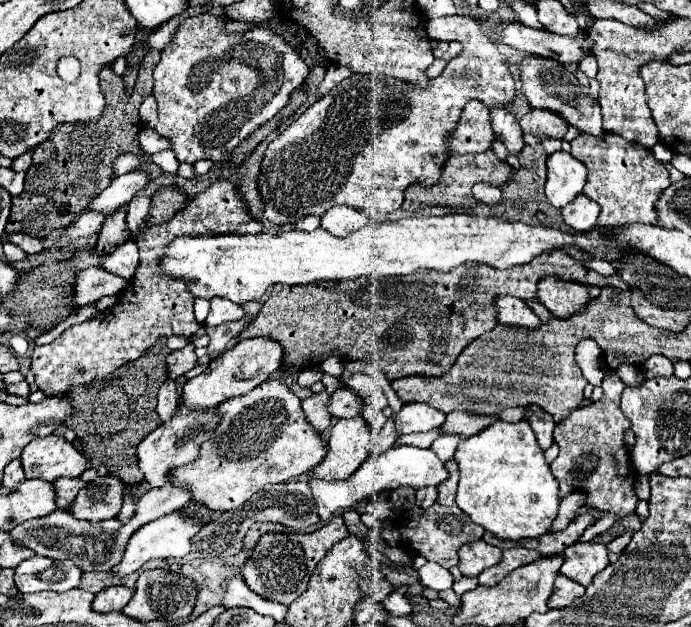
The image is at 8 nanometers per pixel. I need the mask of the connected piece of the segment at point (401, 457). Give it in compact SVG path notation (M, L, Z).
M397 446L397 448L389 448L379 458L367 456L367 460L363 460L359 470L353 476L349 476L349 480L345 480L345 482L331 484L325 480L309 480L309 486L311 486L313 498L317 502L319 518L323 522L327 522L333 516L339 516L337 512L345 512L345 508L351 508L351 504L377 498L381 492L393 492L403 486L409 486L413 490L419 490L425 486L439 486L447 478L449 478L449 472L433 450L429 450L429 448L421 450L421 448L413 448L413 446Z

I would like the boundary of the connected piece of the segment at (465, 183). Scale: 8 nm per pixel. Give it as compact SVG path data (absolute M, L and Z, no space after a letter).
M487 150L483 154L467 154L467 156L451 156L447 164L443 166L443 176L439 184L435 184L431 190L425 190L421 184L413 184L405 192L403 210L421 210L421 206L451 206L451 208L465 208L471 210L477 206L477 200L471 194L473 184L477 182L493 182L493 186L503 186L511 178L511 166L507 162L501 162L493 150Z

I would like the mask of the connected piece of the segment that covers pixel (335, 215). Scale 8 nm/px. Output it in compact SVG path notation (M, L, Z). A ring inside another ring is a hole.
M333 206L321 218L321 228L325 228L331 234L337 234L337 236L347 236L349 232L361 228L367 222L369 222L367 212L359 212L349 206Z

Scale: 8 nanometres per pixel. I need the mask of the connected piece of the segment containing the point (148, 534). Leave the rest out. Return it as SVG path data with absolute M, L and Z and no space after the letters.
M171 512L159 520L153 520L149 524L145 524L143 528L139 528L131 540L127 542L127 548L123 552L121 562L111 570L113 576L127 576L135 570L139 570L145 562L153 560L153 558L161 558L161 560L173 560L173 558L183 558L189 548L191 548L191 538L199 532L201 528L201 520L199 518L185 518L181 516L181 512Z

